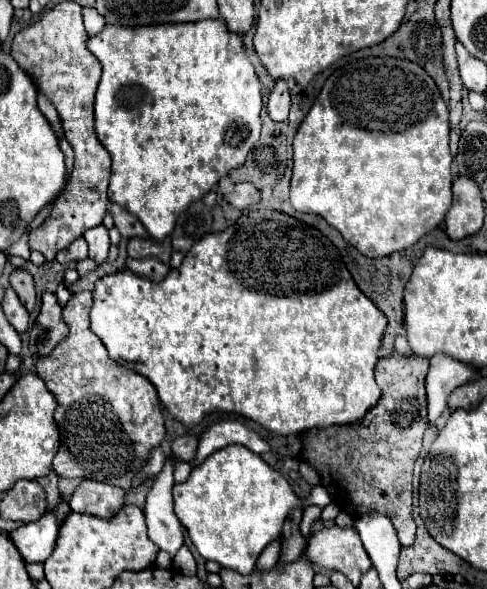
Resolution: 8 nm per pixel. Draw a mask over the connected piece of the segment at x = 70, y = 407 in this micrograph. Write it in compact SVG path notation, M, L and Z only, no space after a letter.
M89 290L73 294L63 308L63 320L69 326L67 340L61 340L57 348L37 360L35 368L39 378L45 382L47 390L55 396L55 422L59 426L59 452L53 458L53 470L63 478L87 478L107 482L111 486L129 490L135 472L145 464L151 448L159 446L165 438L165 422L161 412L161 402L155 386L141 374L129 370L107 356L103 342L89 328L89 310L93 304L93 294Z

